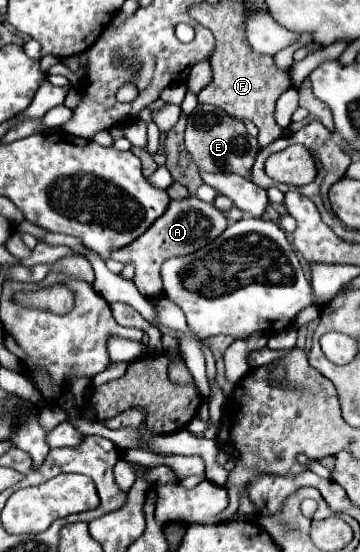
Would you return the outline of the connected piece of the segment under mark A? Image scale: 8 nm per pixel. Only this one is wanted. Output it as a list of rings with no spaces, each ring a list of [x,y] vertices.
[[[189,195],[185,199],[175,199],[169,203],[167,211],[139,237],[139,241],[133,241],[127,245],[127,249],[117,249],[111,259],[121,261],[123,265],[133,263],[135,277],[133,283],[137,285],[139,293],[145,299],[157,299],[163,293],[163,279],[161,279],[161,265],[169,257],[181,257],[187,253],[195,253],[197,249],[205,247],[209,241],[219,237],[227,229],[229,221],[223,211],[219,211],[213,203],[205,203],[195,195]]]

